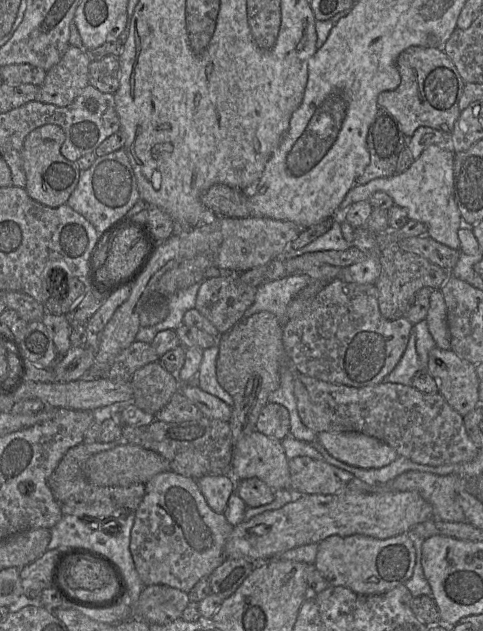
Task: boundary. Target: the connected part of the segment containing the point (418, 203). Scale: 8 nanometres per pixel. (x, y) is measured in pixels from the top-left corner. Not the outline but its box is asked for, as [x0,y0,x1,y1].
[339,145,465,250]

